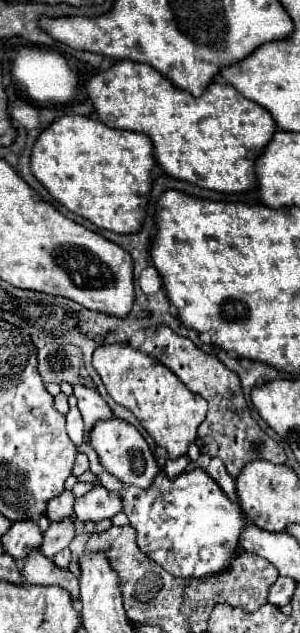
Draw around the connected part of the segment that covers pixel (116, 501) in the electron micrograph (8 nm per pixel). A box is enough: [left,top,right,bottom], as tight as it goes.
[75,485,123,521]

